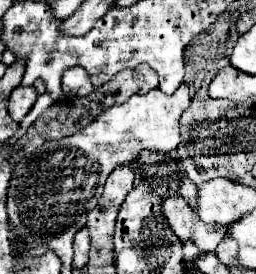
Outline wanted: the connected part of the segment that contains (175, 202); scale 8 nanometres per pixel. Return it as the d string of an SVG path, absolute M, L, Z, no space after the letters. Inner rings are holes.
M178 194L162 202L162 212L178 238L182 242L188 242L188 240L194 242L200 250L206 250L206 252L216 250L218 242L226 234L226 226L202 222L196 216L196 212L188 206L188 202Z

